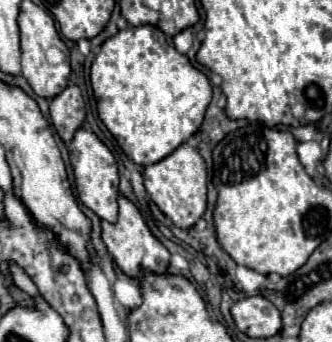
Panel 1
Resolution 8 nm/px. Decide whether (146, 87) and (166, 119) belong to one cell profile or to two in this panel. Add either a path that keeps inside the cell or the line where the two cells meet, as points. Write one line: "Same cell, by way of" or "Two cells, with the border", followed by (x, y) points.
Same cell, by way of (153, 105)

